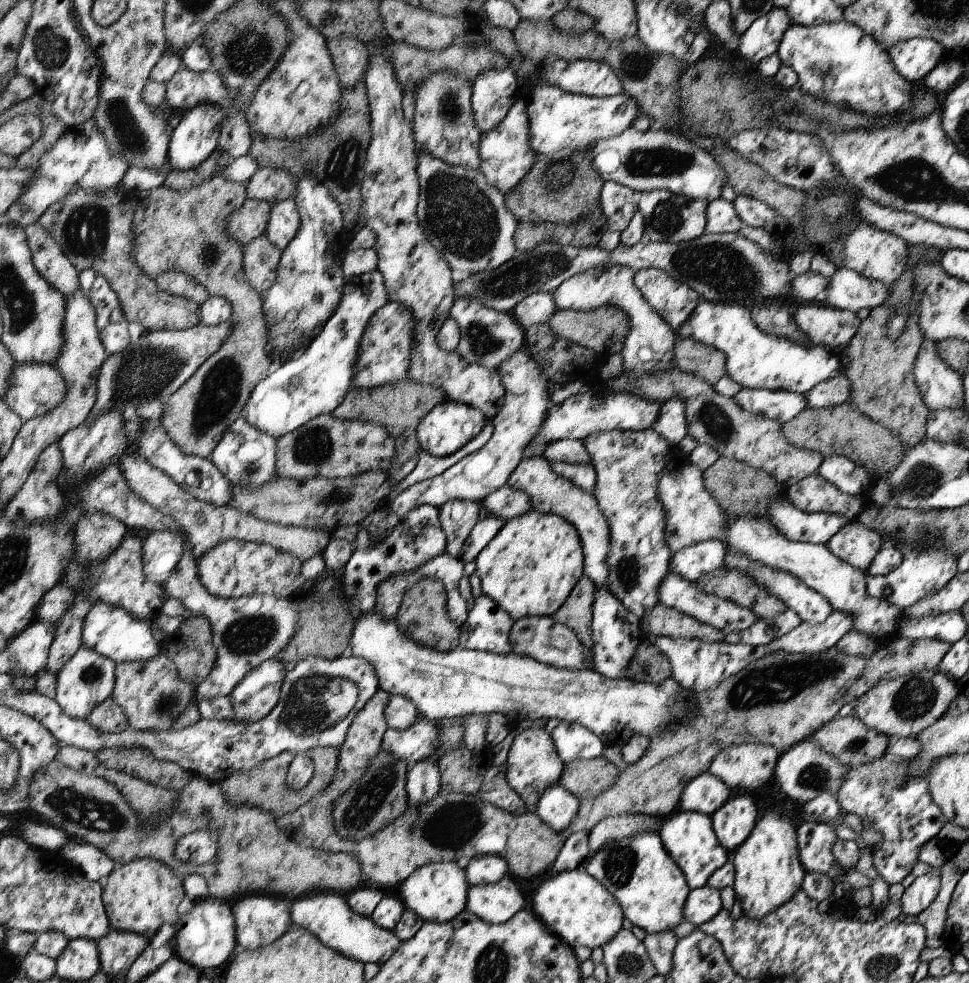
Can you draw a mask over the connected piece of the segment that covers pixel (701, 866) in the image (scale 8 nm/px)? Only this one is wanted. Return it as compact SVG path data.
M678 808L662 822L659 836L664 841L669 855L677 861L681 871L685 873L685 880L691 890L706 886L710 878L730 861L729 852L718 840L711 816L699 812L682 811Z

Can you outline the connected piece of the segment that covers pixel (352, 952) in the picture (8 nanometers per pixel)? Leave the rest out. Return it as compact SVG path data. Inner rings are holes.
M314 892L293 900L291 919L298 927L309 929L322 944L342 953L346 958L363 962L384 964L390 960L401 946L401 939L394 931L382 929L372 917L355 913L350 907L346 895L334 892Z

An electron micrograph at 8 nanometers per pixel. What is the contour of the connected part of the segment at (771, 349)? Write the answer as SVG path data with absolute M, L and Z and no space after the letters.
M700 300L693 308L690 316L677 328L676 334L680 337L691 338L712 348L718 349L728 357L728 372L732 380L735 380L742 388L768 389L771 391L790 391L805 394L813 386L823 380L831 379L836 375L844 375L849 363L849 358L844 347L827 347L812 343L810 347L803 347L790 342L782 337L764 334L754 324L751 312L742 305L728 305Z

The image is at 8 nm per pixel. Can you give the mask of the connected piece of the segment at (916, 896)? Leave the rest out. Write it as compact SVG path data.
M938 867L932 873L916 878L901 897L903 918L912 920L926 910L938 896L940 887L941 871Z

